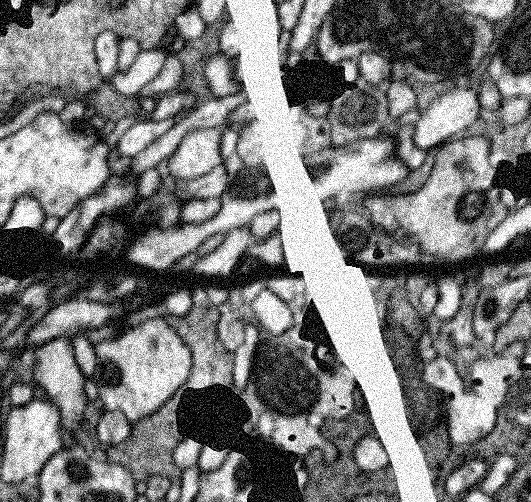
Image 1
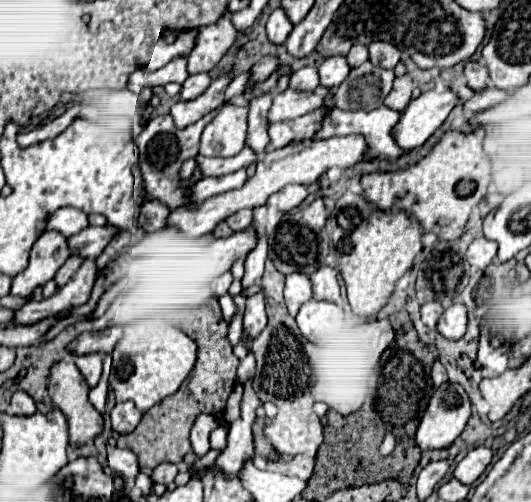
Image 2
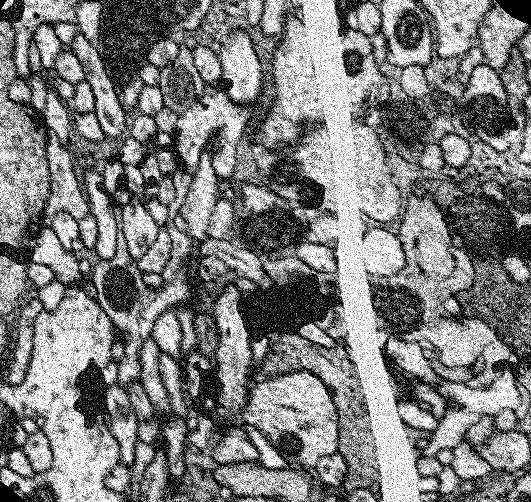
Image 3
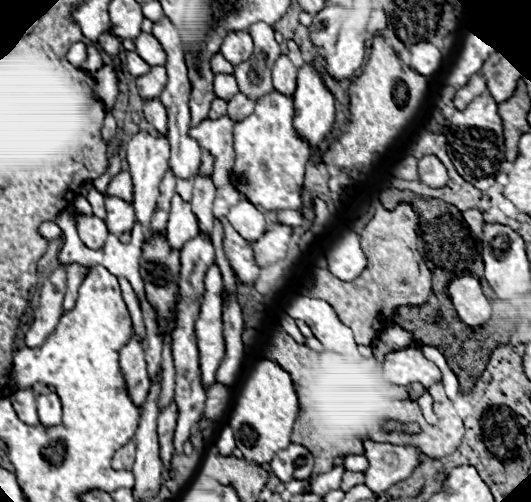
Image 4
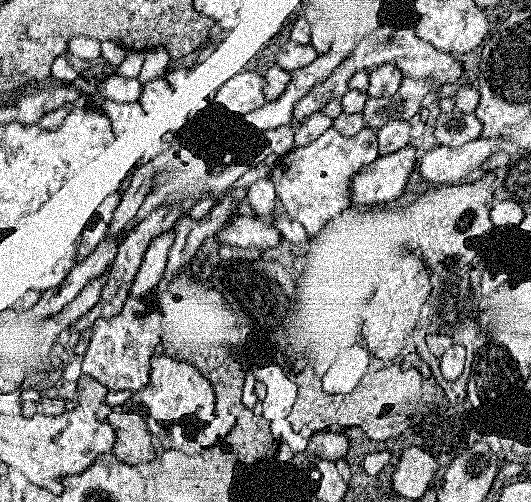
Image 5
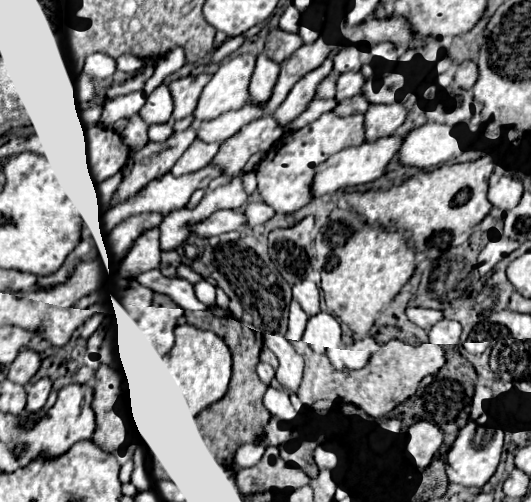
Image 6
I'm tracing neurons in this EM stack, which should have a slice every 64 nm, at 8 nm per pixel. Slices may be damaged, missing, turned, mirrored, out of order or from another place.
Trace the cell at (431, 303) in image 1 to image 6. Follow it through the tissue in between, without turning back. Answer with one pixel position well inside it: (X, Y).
(426, 318)

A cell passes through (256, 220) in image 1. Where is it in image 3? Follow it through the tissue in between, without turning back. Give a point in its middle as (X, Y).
(223, 216)

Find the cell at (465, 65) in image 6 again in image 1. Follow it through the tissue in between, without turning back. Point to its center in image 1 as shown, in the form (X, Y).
(490, 99)

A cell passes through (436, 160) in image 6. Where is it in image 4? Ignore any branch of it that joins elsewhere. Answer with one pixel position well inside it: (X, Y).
(343, 62)

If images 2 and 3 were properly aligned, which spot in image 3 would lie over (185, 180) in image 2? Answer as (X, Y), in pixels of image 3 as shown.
(150, 288)

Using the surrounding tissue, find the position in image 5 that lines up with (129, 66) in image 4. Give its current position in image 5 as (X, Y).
(292, 24)

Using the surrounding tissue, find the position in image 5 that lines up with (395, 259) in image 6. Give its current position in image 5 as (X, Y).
(418, 284)

